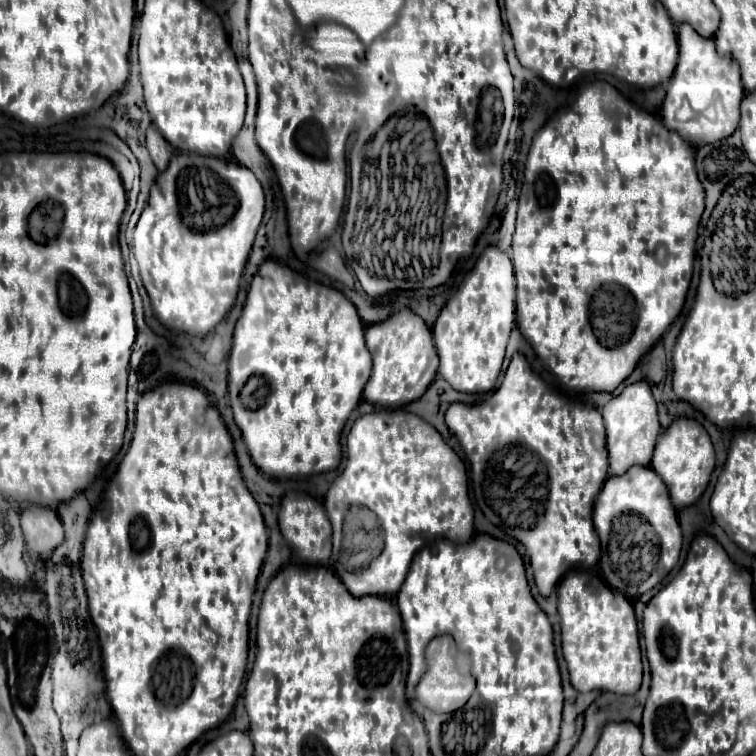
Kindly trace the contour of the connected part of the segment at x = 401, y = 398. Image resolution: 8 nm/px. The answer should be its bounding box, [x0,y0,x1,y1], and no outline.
[363,309,439,407]

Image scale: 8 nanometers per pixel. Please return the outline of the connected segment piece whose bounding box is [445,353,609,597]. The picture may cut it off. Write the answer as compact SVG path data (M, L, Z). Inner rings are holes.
M515 353L501 387L487 401L479 405L451 403L445 421L451 433L457 435L471 463L471 485L477 505L491 523L503 527L511 537L519 539L527 547L531 567L535 573L535 583L543 597L547 597L553 591L557 581L573 565L581 563L593 567L597 563L601 545L599 535L595 533L591 513L593 513L593 501L607 479L609 461L607 461L603 419L601 413L593 407L593 403L571 401L569 397L561 399L561 395L549 391L545 381L531 371L527 359L521 353ZM505 445L517 445L517 449L521 449L517 451L515 467L513 469L489 467L491 455L497 449L505 449Z

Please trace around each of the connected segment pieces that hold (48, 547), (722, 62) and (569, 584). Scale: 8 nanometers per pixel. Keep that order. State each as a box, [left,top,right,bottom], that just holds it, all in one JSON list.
[[21,505,63,557],[663,23,745,145],[559,571,641,695]]

